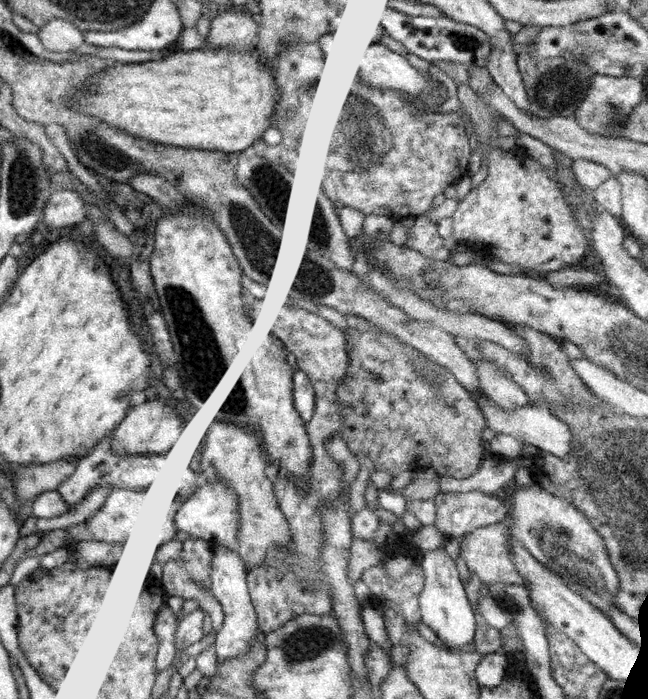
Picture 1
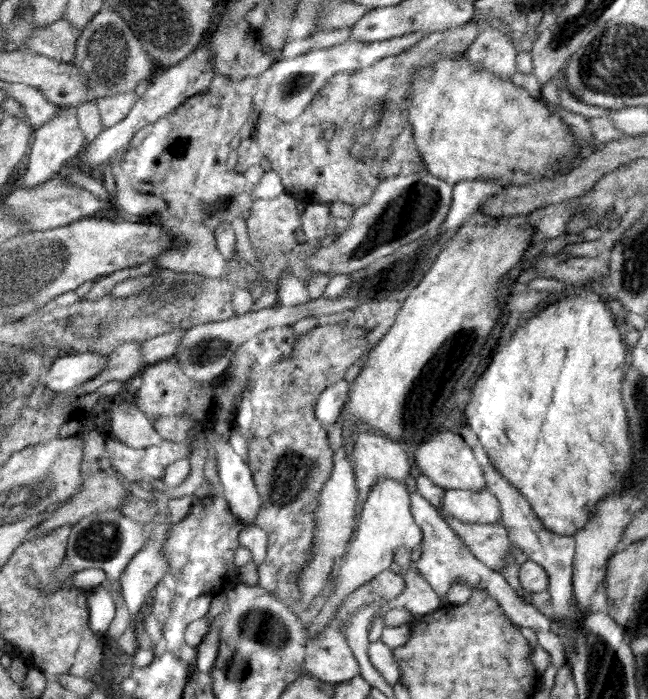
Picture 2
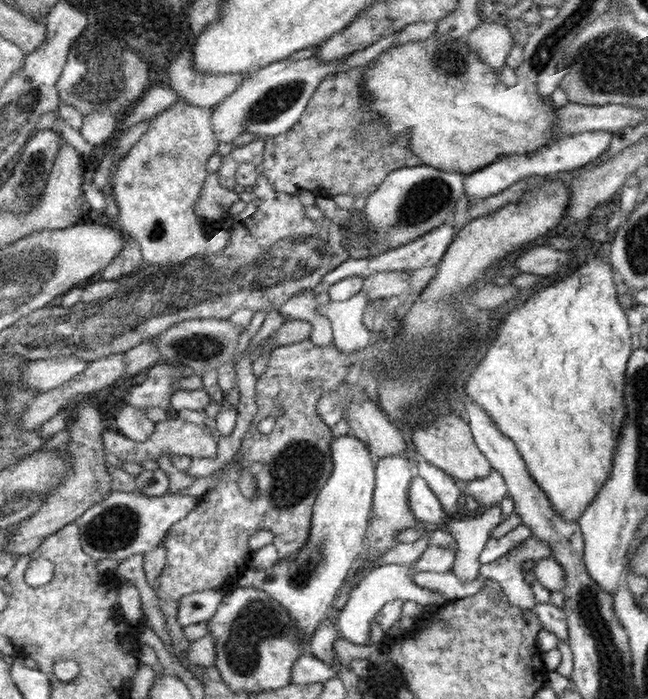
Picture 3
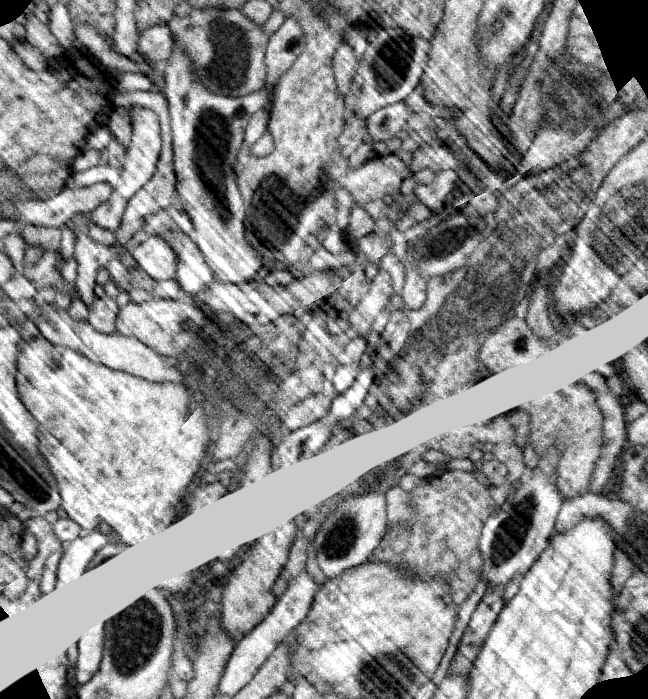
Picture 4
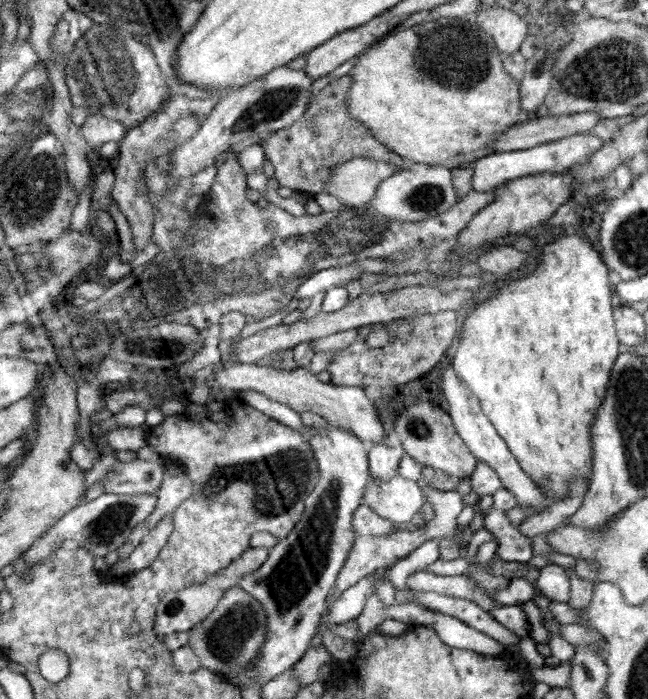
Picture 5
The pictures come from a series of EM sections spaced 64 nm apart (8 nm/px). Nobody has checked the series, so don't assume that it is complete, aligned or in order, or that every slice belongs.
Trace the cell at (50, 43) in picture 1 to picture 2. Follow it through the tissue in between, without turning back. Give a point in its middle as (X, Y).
(637, 120)

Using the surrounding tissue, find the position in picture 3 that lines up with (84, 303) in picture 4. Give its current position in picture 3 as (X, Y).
(501, 502)

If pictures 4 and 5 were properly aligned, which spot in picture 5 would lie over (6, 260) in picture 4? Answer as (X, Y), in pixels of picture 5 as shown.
(535, 579)

